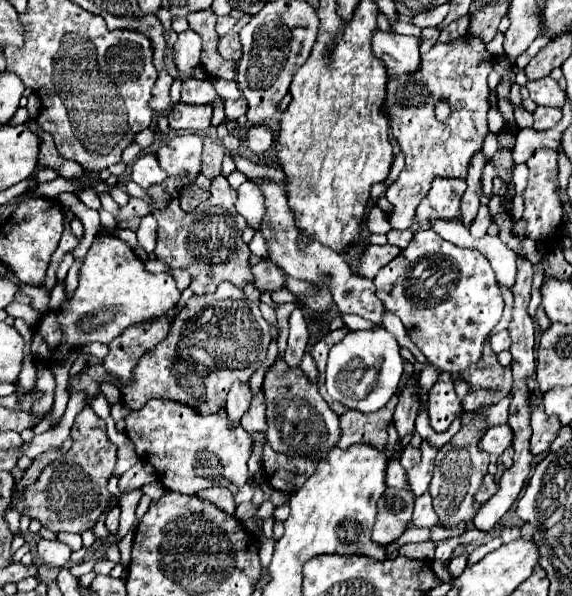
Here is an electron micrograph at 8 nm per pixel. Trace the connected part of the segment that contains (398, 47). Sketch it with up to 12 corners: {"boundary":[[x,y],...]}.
{"boundary":[[374,30],[372,52],[388,74],[420,64],[418,36]]}

